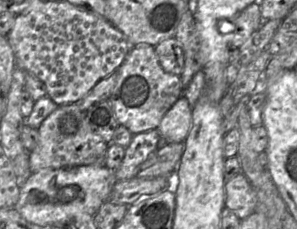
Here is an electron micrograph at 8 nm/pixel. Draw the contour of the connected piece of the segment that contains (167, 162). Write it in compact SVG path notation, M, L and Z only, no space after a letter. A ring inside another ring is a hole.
M171 143L156 149L139 166L137 178L168 177L176 171L184 152L184 143Z

